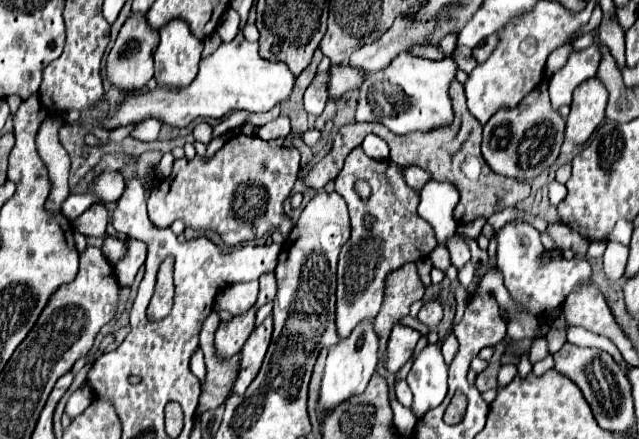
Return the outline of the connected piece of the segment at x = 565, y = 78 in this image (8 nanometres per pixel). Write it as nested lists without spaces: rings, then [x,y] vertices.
[[[591,45],[583,51],[575,51],[569,57],[569,63],[561,67],[561,71],[557,71],[549,81],[549,97],[551,97],[553,109],[559,109],[561,105],[569,105],[575,87],[595,77],[599,59],[601,55],[597,45]]]

